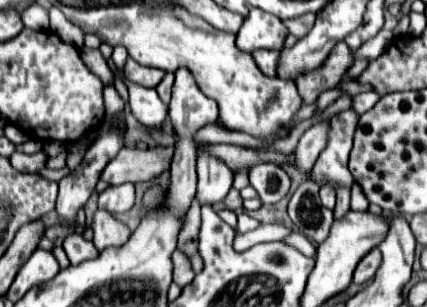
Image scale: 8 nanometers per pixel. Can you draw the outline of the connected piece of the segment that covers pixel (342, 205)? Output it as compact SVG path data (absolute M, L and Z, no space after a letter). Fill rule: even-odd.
M337 187L337 205L333 209L335 217L343 217L349 211L349 187Z

